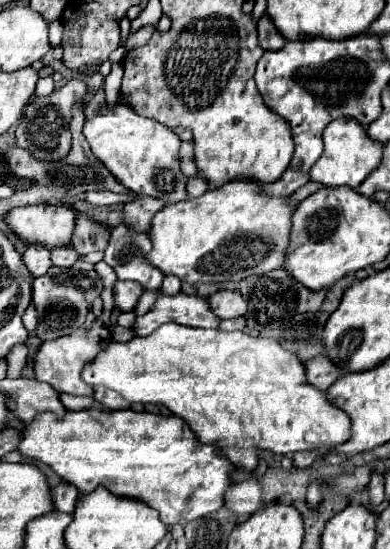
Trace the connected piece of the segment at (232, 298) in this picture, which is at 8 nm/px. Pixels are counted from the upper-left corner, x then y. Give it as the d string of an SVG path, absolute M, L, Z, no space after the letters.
M219 290L209 298L213 312L219 318L237 318L247 314L247 302L239 294L239 290Z

